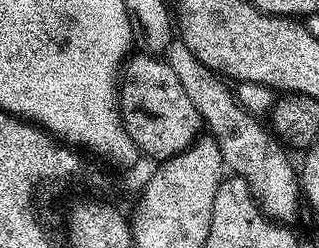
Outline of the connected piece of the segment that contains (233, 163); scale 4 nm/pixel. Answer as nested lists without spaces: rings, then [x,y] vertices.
[[[182,41],[171,42],[165,50],[164,60],[172,72],[176,72],[188,100],[196,104],[196,112],[200,112],[209,137],[217,141],[229,173],[248,184],[250,197],[257,202],[266,217],[273,218],[279,224],[293,223],[293,218],[298,214],[298,200],[300,202],[298,170],[295,163],[294,166],[290,163],[291,155],[284,149],[283,143],[273,137],[263,123],[262,127],[257,122],[259,119],[238,102],[235,91],[226,87],[229,86],[227,79],[200,64]]]

